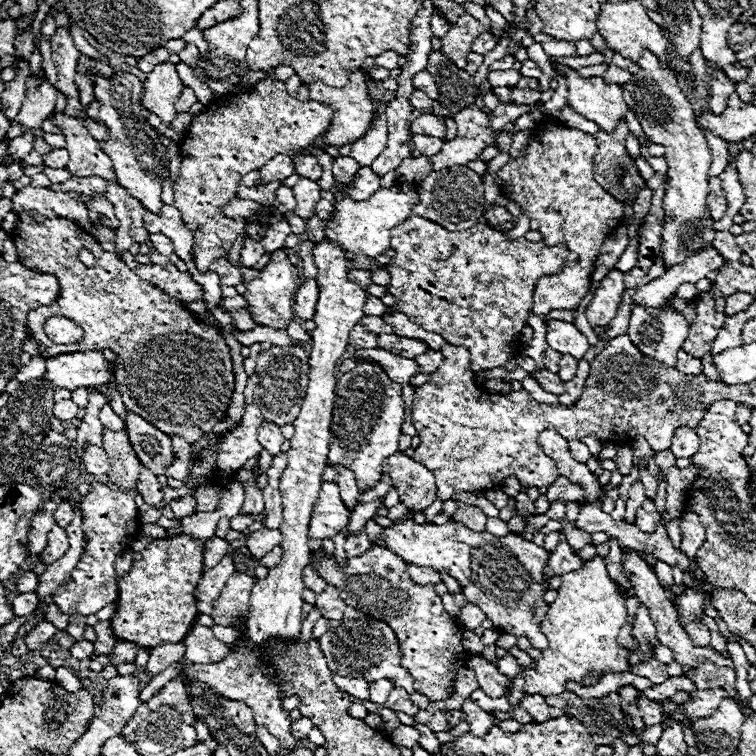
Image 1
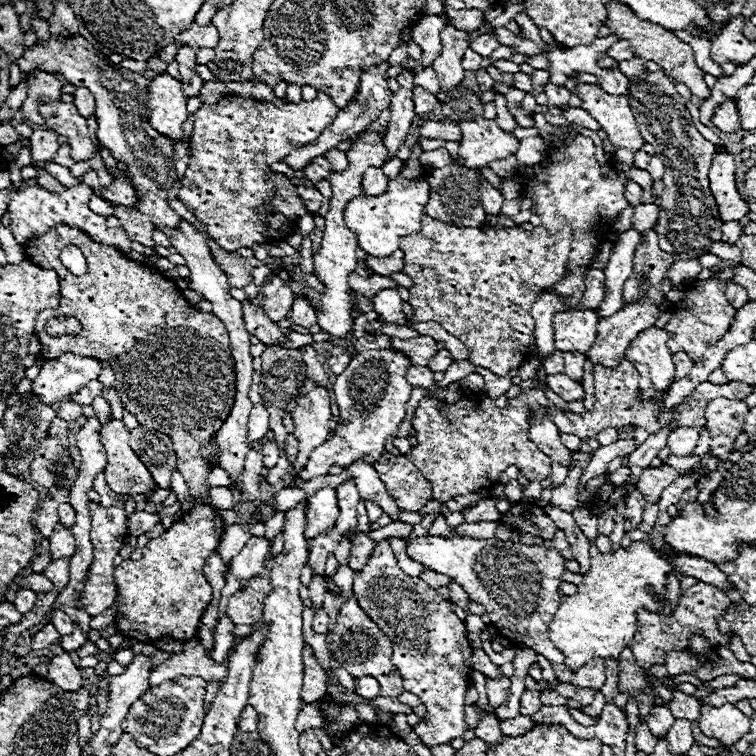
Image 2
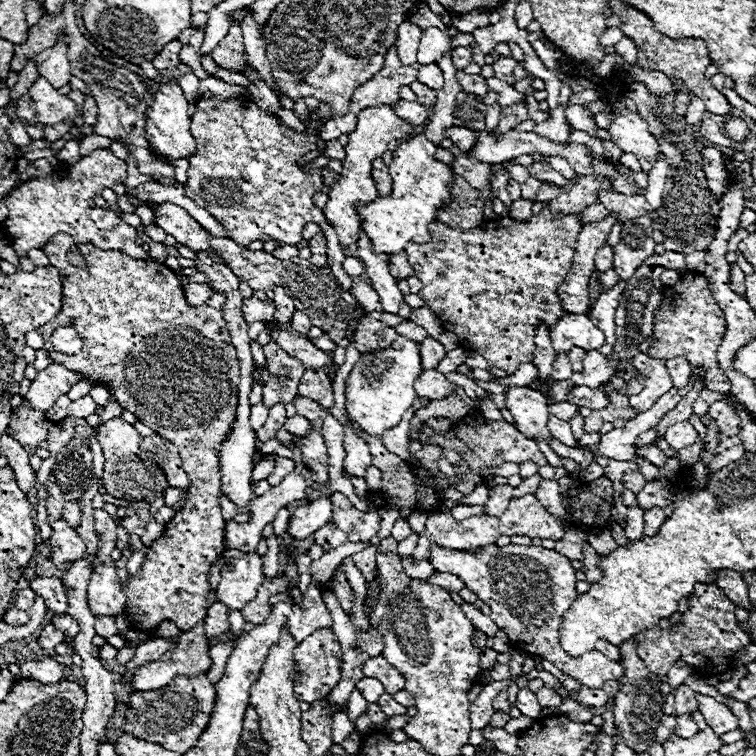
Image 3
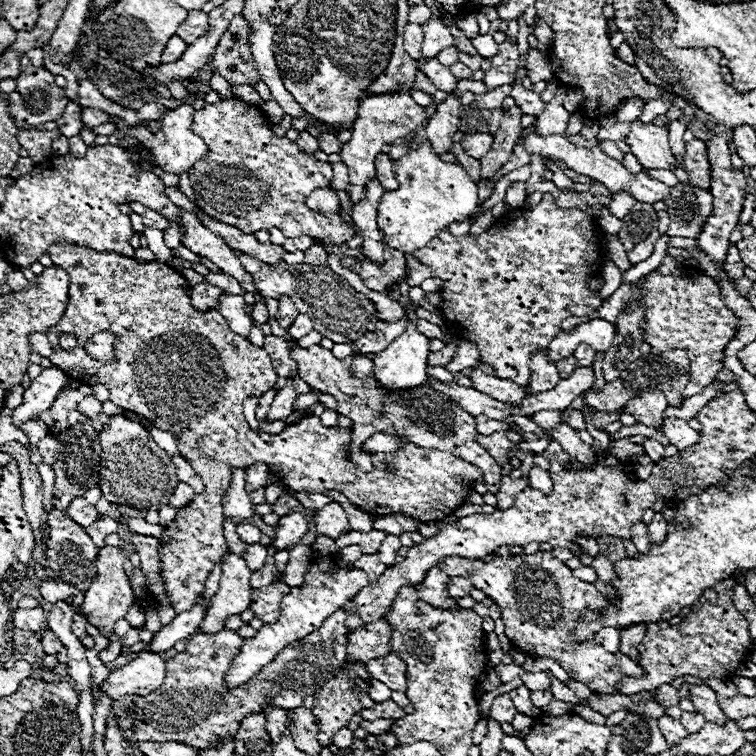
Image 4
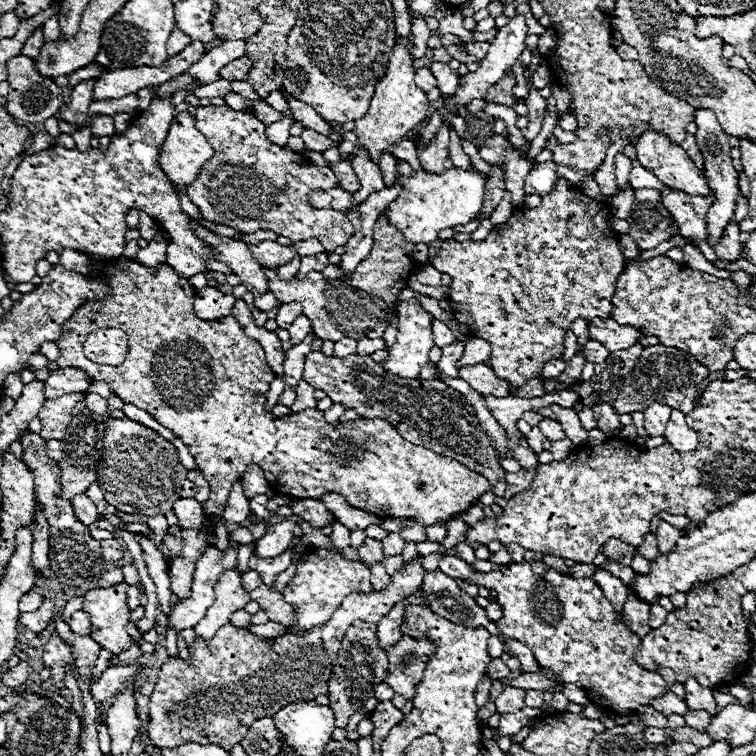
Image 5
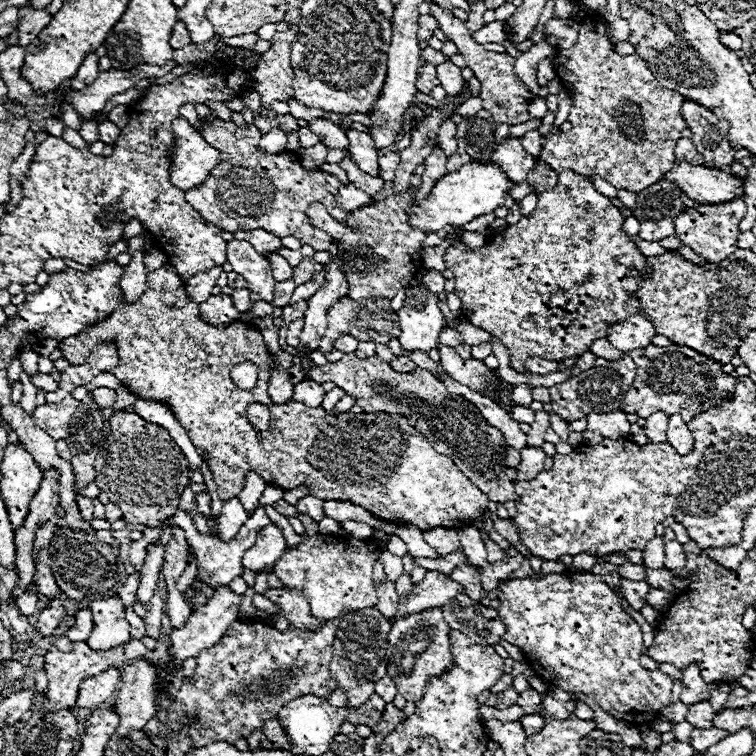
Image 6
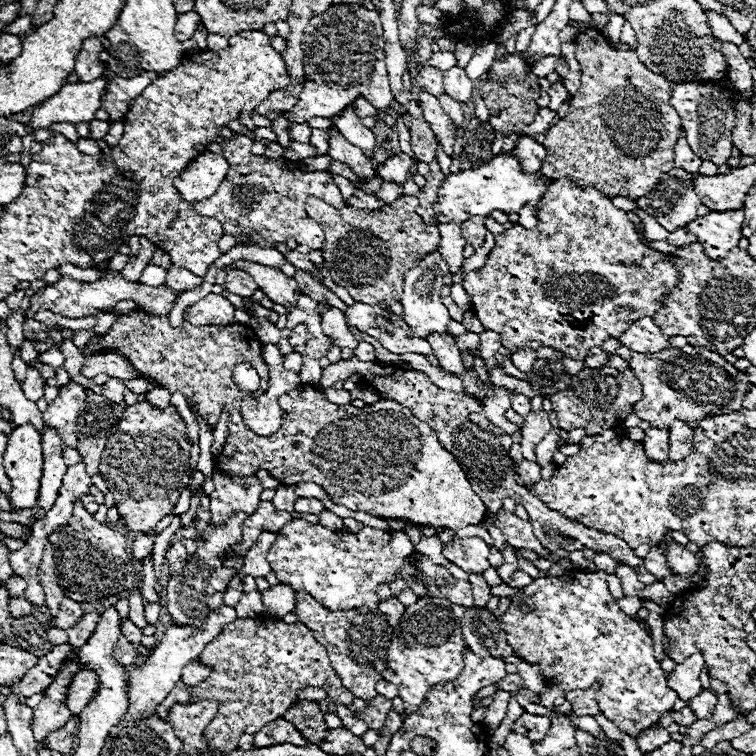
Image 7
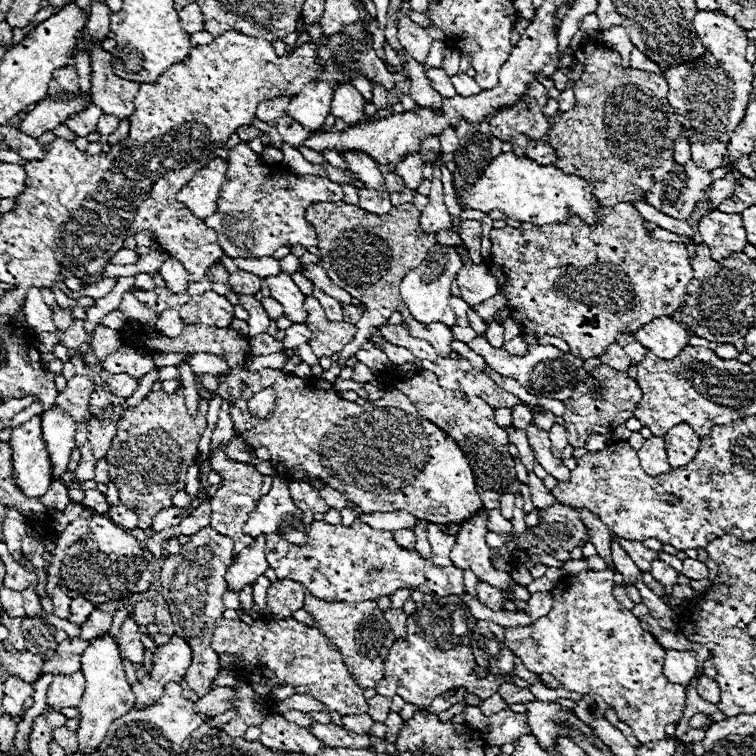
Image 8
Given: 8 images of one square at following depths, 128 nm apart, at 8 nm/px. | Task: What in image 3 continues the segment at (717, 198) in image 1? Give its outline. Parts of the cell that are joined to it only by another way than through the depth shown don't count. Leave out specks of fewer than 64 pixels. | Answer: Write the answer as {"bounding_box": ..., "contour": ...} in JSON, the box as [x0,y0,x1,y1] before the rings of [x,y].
{"bounding_box":[702,146,728,196],"contour":[[[704,146],[702,154],[704,154],[704,174],[708,178],[708,188],[712,190],[714,196],[722,196],[724,186],[728,182],[722,154],[714,146]]]}

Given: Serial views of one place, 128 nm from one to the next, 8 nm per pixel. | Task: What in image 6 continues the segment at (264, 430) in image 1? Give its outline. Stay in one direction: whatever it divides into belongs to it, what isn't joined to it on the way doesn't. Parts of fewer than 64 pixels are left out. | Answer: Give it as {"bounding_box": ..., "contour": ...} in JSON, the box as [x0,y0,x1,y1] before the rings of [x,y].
{"bounding_box":[238,472,266,510],"contour":[[[248,472],[246,482],[244,482],[244,488],[242,488],[240,494],[238,494],[238,496],[240,496],[240,504],[242,504],[246,510],[256,510],[256,508],[258,508],[258,500],[260,500],[264,488],[266,488],[266,482],[264,482],[258,474]]]}

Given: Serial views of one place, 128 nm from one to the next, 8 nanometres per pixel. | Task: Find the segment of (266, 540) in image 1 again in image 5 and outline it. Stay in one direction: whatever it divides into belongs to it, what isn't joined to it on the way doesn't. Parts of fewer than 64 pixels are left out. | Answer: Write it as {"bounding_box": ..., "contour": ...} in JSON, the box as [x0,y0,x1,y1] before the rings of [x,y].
{"bounding_box":[192,570,250,640],"contour":[[[238,570],[224,572],[214,592],[216,592],[214,604],[206,610],[204,618],[192,628],[194,634],[202,640],[210,640],[224,624],[230,622],[230,616],[236,610],[244,608],[250,602],[250,594],[242,588]]]}

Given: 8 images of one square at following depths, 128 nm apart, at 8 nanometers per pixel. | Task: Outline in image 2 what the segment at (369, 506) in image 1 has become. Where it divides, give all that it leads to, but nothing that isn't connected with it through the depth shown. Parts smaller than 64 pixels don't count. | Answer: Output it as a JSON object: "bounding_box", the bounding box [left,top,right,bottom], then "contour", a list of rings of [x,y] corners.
{"bounding_box":[334,540,350,566],"contour":[[[342,540],[338,544],[338,548],[334,550],[334,556],[338,560],[338,566],[348,566],[348,560],[350,560],[350,540]]]}

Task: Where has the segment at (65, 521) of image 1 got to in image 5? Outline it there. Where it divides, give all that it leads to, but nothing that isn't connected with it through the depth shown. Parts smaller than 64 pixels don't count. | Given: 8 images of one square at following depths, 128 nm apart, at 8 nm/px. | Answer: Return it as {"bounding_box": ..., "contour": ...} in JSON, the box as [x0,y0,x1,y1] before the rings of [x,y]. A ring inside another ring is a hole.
{"bounding_box":[70,494,170,614],"contour":[[[78,494],[70,502],[72,502],[72,508],[76,512],[76,518],[80,518],[80,522],[84,522],[84,526],[90,526],[94,520],[98,520],[100,514],[96,510],[96,504],[88,496]],[[134,534],[138,538],[138,542],[142,544],[144,548],[144,560],[146,560],[146,566],[148,566],[148,574],[150,578],[154,580],[156,584],[156,594],[158,594],[158,602],[160,602],[160,608],[164,614],[170,612],[170,576],[168,576],[168,568],[166,568],[166,560],[162,556],[162,552],[156,550],[154,542],[150,542],[148,538],[140,536],[140,534]]]}

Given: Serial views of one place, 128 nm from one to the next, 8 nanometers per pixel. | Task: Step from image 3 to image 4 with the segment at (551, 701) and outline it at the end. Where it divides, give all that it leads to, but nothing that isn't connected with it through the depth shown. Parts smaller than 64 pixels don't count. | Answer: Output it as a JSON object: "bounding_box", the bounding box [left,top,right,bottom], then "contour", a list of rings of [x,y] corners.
{"bounding_box":[532,690,554,708],"contour":[[[532,690],[532,704],[534,704],[536,708],[548,706],[552,698],[554,698],[554,696],[552,696],[550,692],[544,692],[544,690]]]}

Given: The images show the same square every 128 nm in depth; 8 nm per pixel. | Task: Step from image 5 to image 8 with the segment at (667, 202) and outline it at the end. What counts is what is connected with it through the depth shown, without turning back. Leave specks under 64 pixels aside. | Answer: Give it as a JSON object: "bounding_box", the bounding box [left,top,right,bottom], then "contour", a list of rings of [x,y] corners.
{"bounding_box":[698,210,748,260],"contour":[[[712,210],[698,222],[698,232],[716,260],[738,254],[748,244],[740,214]]]}

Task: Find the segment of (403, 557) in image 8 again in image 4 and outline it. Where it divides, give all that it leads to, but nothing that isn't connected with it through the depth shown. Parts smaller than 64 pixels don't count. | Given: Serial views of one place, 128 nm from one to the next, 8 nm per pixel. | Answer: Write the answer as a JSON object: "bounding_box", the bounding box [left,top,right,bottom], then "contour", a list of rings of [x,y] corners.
{"bounding_box":[226,556,368,686],"contour":[[[316,556],[304,576],[304,584],[298,588],[290,588],[290,594],[280,602],[280,618],[276,624],[264,624],[254,638],[246,638],[240,654],[232,660],[230,670],[226,672],[226,684],[228,686],[242,686],[248,682],[262,666],[274,660],[274,656],[288,646],[294,640],[304,638],[306,634],[314,632],[316,628],[322,626],[322,622],[342,608],[348,600],[352,600],[364,586],[368,586],[368,576],[366,572],[358,568],[340,568],[334,558],[330,556]]]}

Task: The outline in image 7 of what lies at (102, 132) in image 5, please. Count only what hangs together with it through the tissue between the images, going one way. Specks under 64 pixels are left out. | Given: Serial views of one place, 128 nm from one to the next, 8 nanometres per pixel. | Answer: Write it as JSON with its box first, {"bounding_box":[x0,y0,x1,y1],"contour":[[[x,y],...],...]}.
{"bounding_box":[104,122,124,146],"contour":[[[112,122],[108,134],[104,136],[104,142],[106,142],[108,146],[116,146],[116,142],[118,142],[122,136],[124,136],[124,122]]]}

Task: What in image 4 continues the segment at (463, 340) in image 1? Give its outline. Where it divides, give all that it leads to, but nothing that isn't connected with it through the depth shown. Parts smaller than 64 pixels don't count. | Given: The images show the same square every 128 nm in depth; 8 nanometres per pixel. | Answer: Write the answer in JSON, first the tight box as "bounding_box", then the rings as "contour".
{"bounding_box":[412,194,604,386],"contour":[[[544,194],[542,202],[534,208],[514,208],[514,210],[508,210],[504,216],[496,218],[494,224],[482,232],[480,236],[476,238],[470,238],[470,236],[452,236],[450,232],[446,230],[440,230],[440,234],[436,234],[436,238],[432,238],[432,242],[428,242],[428,246],[416,250],[412,254],[414,258],[418,258],[422,264],[426,264],[428,268],[432,268],[432,274],[440,280],[444,280],[444,286],[440,288],[440,296],[442,296],[442,314],[446,318],[446,328],[458,336],[460,340],[472,340],[478,344],[480,348],[480,356],[482,356],[482,362],[484,364],[490,364],[496,372],[498,378],[508,378],[512,382],[516,382],[518,386],[528,386],[528,378],[530,378],[530,358],[534,352],[548,352],[548,344],[552,342],[552,338],[560,332],[560,322],[568,316],[592,316],[600,304],[602,304],[602,298],[600,298],[600,292],[598,290],[590,290],[586,284],[592,276],[596,276],[604,264],[604,246],[602,246],[602,240],[598,236],[598,220],[588,216],[584,210],[578,210],[578,208],[560,208],[554,200],[552,194]]]}

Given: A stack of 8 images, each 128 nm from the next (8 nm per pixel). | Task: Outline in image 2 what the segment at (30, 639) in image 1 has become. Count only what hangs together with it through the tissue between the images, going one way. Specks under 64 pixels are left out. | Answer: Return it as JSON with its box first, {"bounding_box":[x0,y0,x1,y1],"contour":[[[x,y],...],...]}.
{"bounding_box":[32,624,62,650],"contour":[[[46,624],[38,634],[32,636],[32,648],[34,650],[42,650],[42,648],[54,644],[54,642],[60,642],[60,638],[62,636],[58,634],[58,630],[52,624]]]}

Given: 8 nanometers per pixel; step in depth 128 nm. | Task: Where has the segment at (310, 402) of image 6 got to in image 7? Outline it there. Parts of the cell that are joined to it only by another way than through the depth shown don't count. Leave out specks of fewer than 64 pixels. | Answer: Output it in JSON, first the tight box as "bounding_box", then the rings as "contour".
{"bounding_box":[322,388,352,406],"contour":[[[322,388],[322,392],[326,394],[326,398],[338,406],[346,406],[352,404],[352,396],[348,390],[334,390],[334,388]]]}

